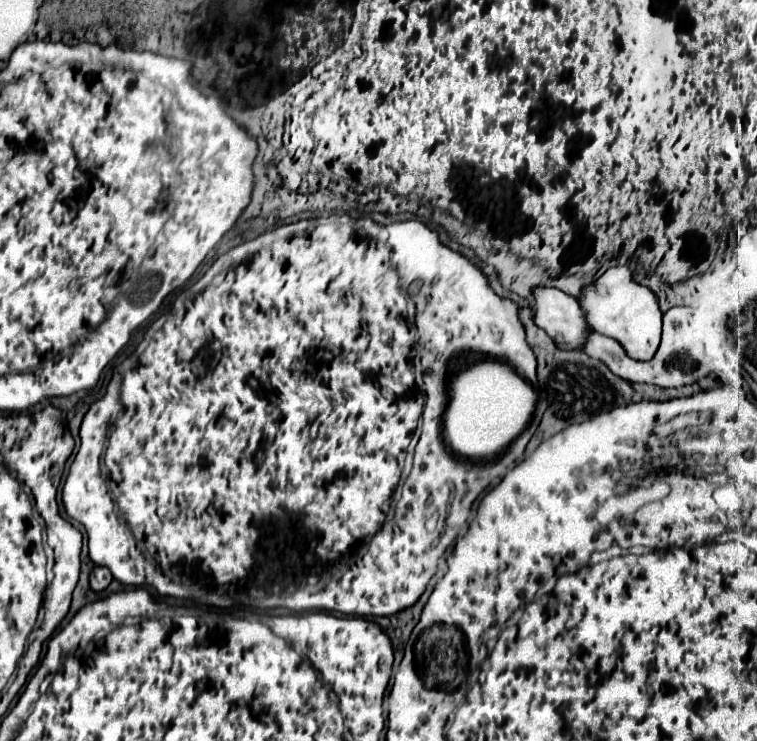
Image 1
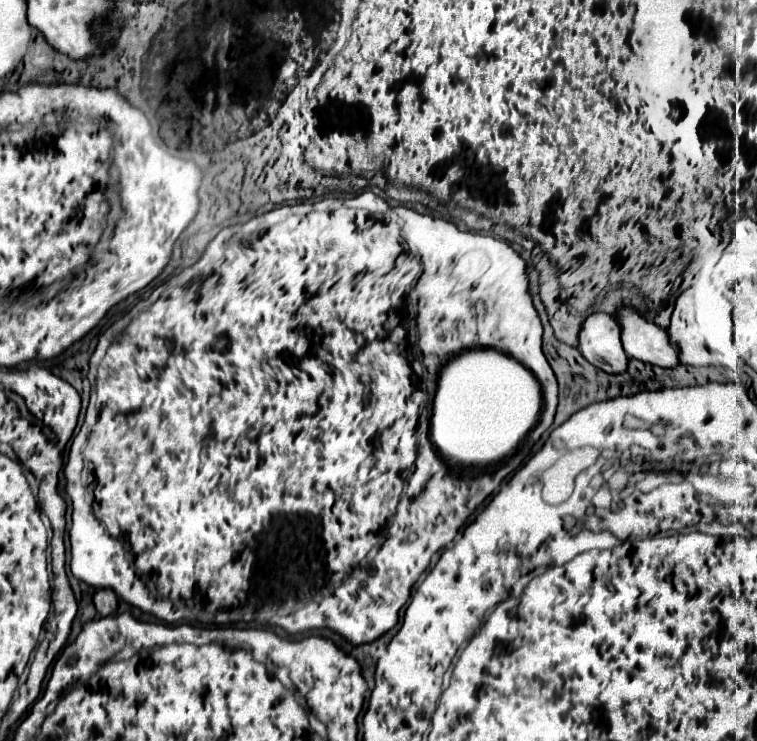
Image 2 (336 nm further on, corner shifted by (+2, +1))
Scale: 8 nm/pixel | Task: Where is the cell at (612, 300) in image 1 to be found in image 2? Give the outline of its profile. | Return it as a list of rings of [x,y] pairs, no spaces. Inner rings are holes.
[[[624,304],[618,306],[616,320],[622,330],[622,346],[628,358],[660,368],[672,368],[678,364],[676,348],[668,340],[666,330],[640,316],[636,308]]]

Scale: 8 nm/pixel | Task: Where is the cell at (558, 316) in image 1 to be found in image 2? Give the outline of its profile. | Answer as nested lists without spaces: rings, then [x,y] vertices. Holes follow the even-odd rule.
[[[590,314],[578,336],[580,354],[596,368],[618,374],[626,370],[628,356],[620,342],[620,326],[610,314]]]

